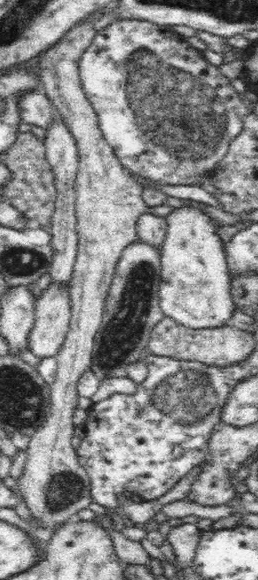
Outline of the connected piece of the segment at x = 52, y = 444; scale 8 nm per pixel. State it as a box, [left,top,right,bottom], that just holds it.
[17,19,174,527]

